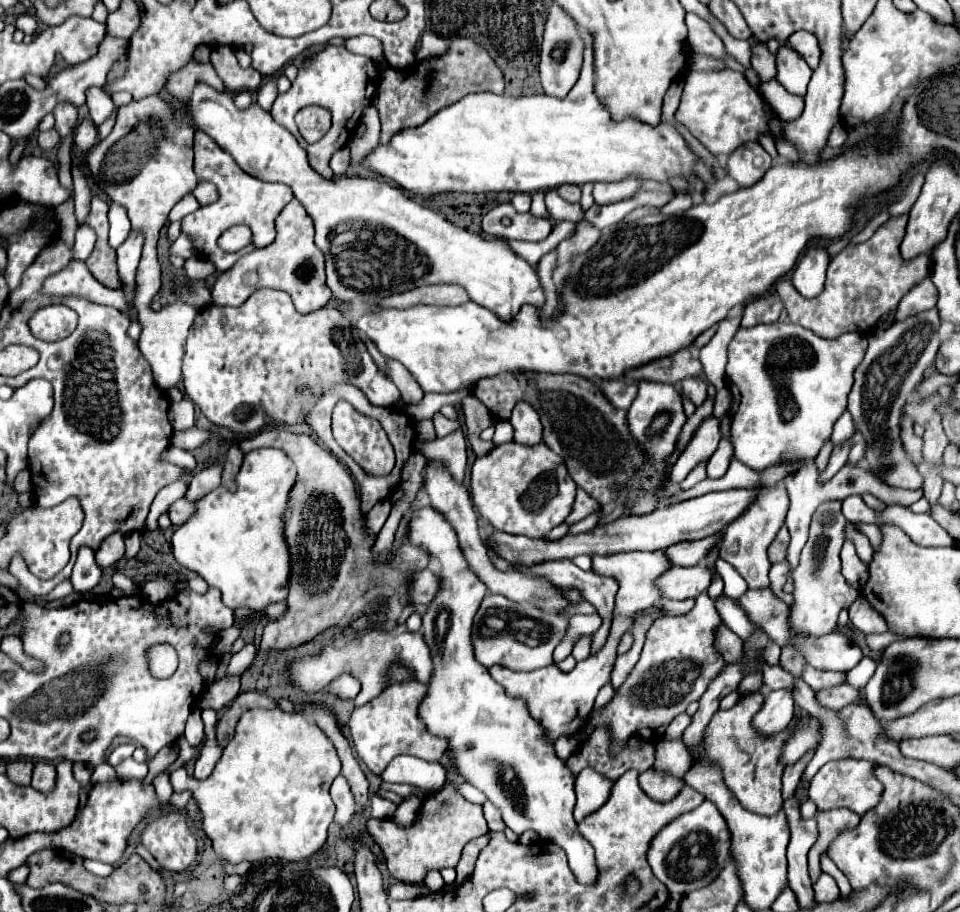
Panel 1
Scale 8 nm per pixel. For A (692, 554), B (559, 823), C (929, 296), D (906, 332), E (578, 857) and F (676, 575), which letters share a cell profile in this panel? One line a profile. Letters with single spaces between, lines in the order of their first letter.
A
B E
C
D
F

